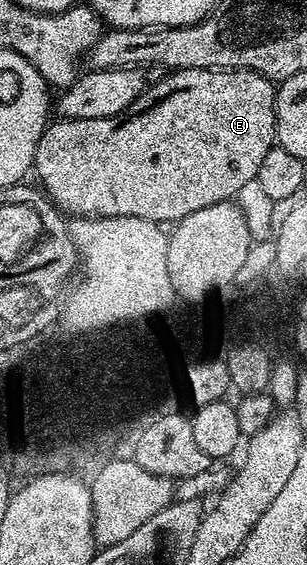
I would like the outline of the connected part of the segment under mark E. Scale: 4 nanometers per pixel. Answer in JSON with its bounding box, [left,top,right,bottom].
[33,70,276,224]

